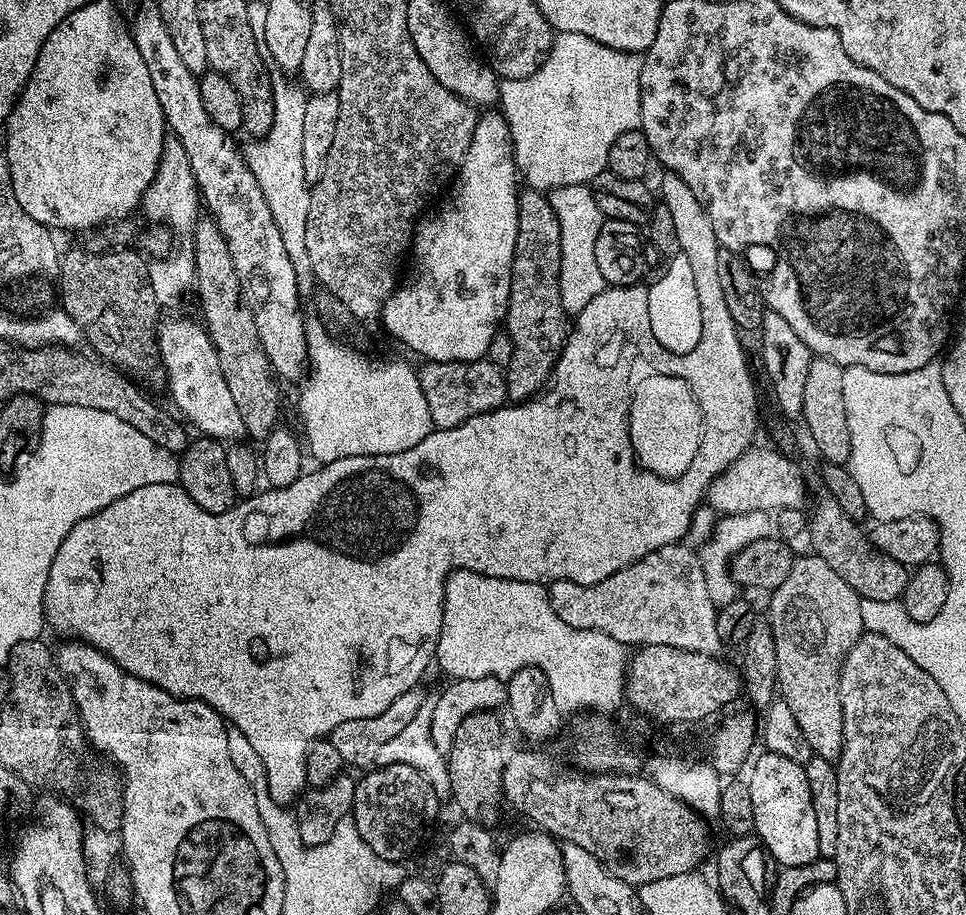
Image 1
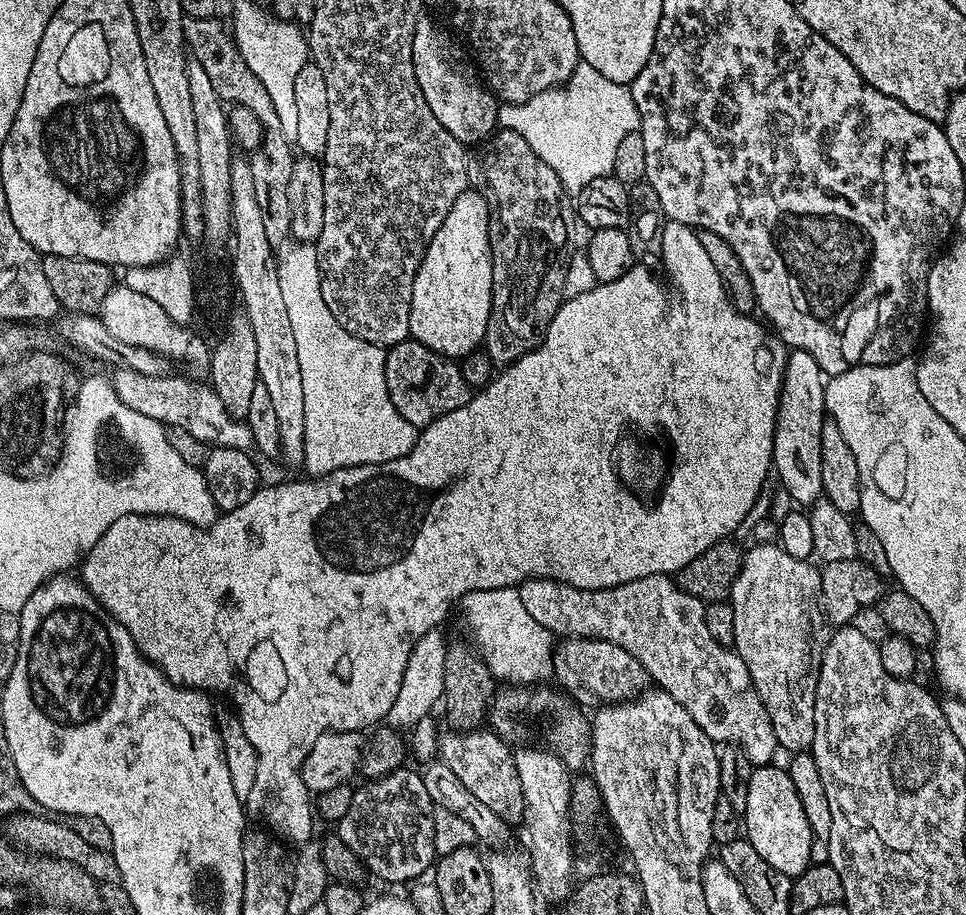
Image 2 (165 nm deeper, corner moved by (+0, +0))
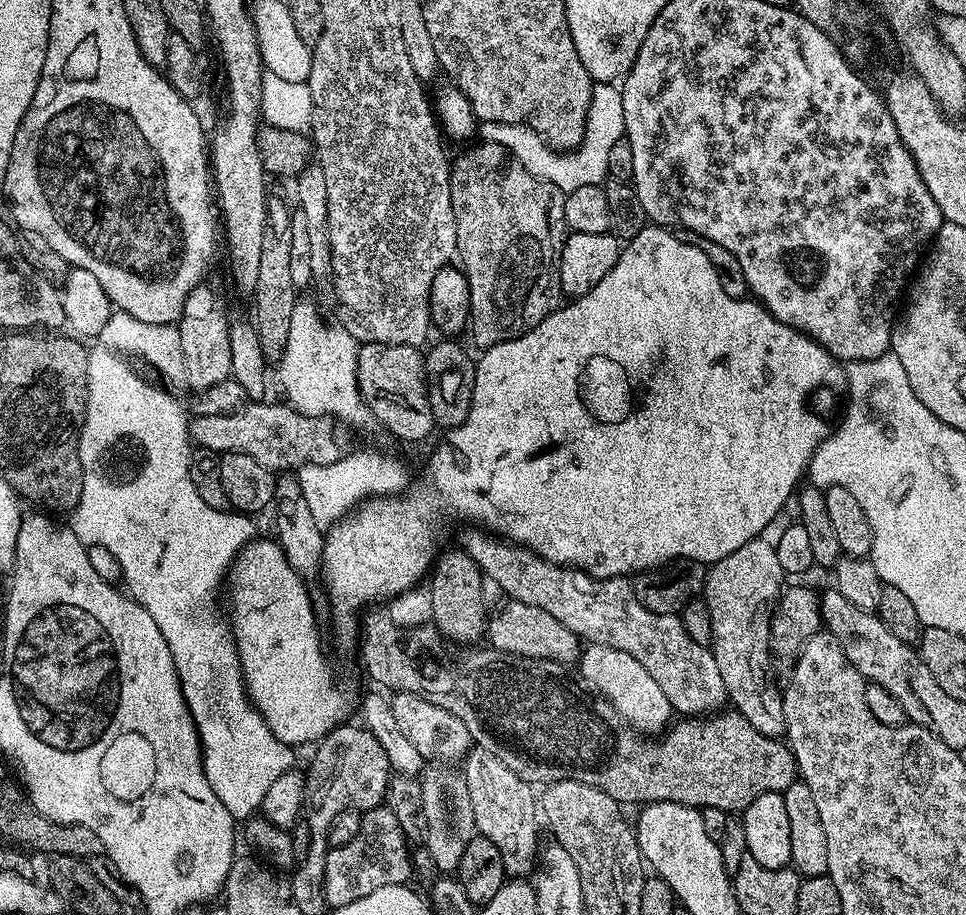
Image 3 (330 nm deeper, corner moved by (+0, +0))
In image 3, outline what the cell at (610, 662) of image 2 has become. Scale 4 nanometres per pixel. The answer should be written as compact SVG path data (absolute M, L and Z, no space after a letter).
M517 600L507 601L500 611L486 622L486 638L496 651L515 656L557 660L563 664L575 663L582 651L581 639L567 630L552 614L538 606L529 606Z

